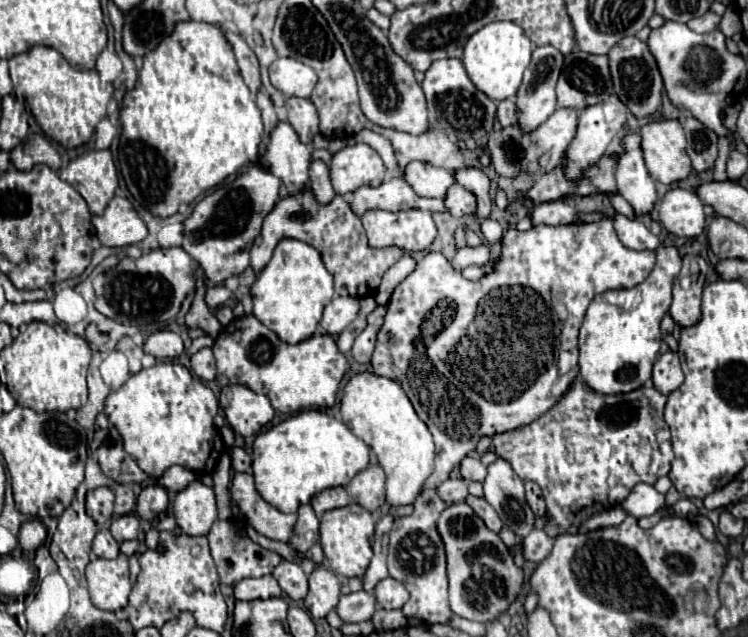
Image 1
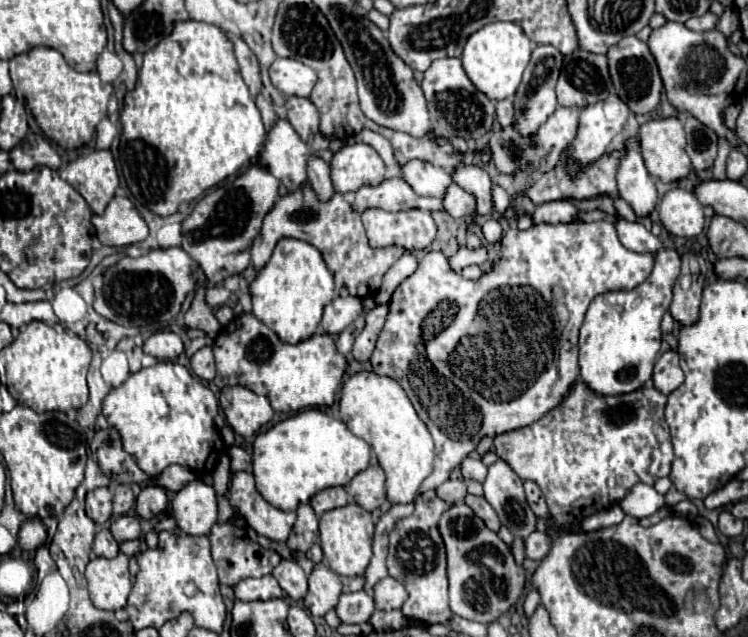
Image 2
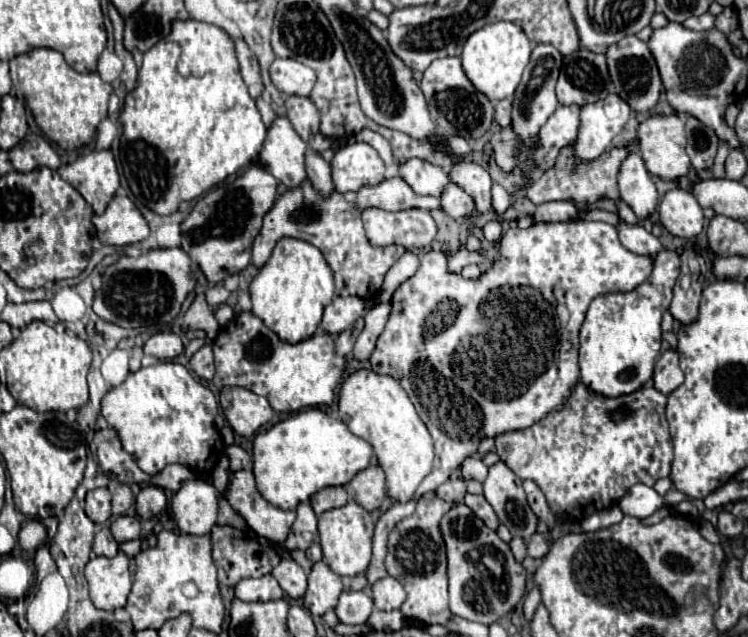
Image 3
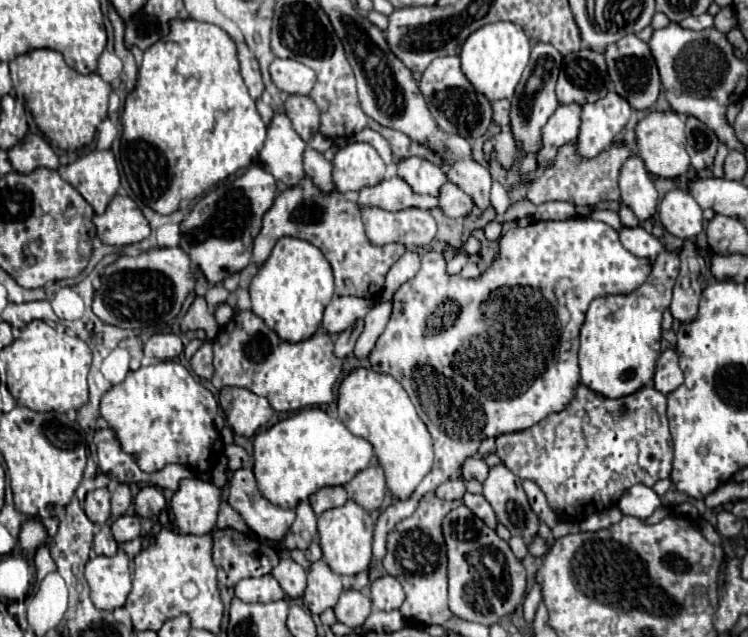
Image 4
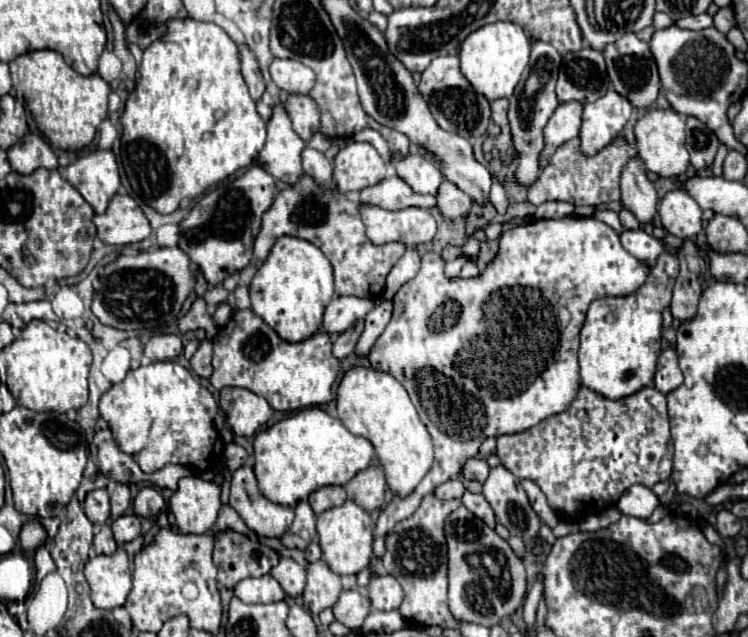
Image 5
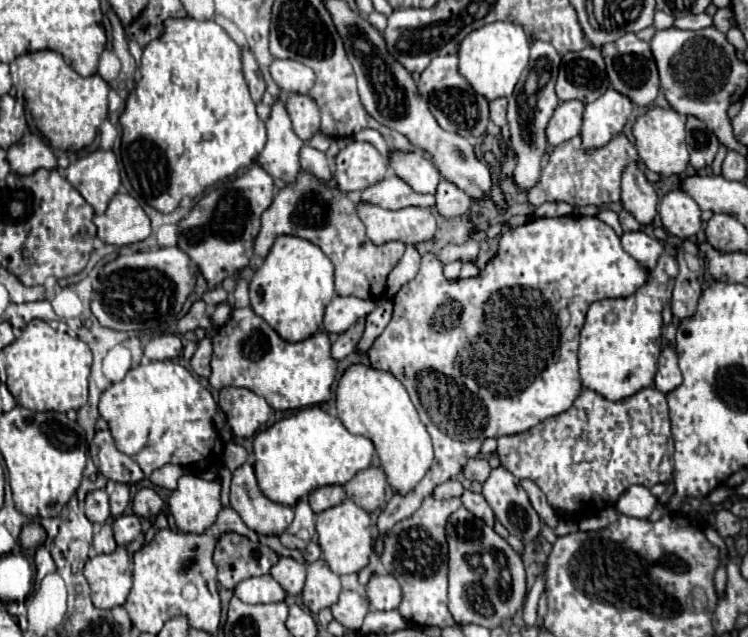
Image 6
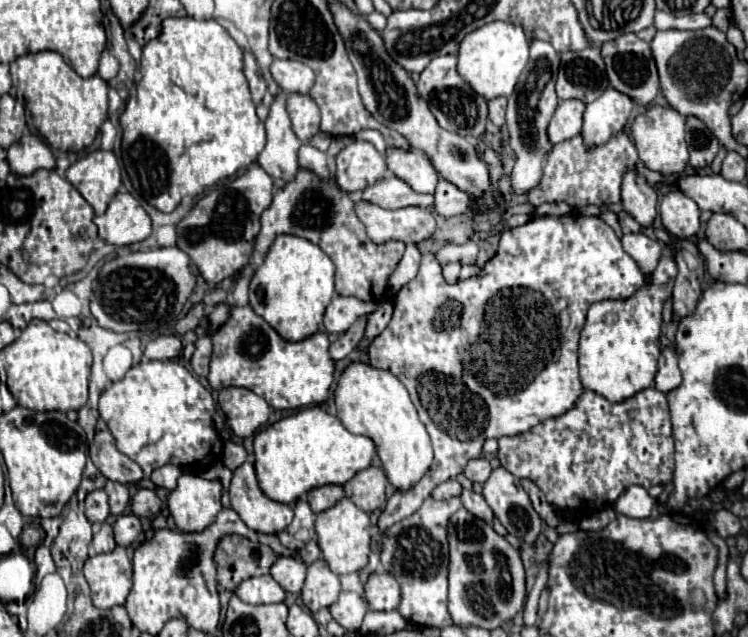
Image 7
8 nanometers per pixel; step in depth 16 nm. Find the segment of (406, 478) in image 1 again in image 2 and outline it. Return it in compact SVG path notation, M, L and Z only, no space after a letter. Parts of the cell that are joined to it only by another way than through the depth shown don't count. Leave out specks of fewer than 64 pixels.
M374 372L354 374L342 388L342 422L352 434L372 446L382 470L386 472L386 496L390 504L410 504L416 500L420 484L434 468L434 442L426 424L418 418L412 402L400 384Z

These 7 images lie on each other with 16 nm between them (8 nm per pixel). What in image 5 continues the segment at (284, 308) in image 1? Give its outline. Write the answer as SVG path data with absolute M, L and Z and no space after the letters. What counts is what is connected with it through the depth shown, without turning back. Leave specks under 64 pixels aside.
M282 236L276 240L270 256L250 282L252 312L256 312L256 316L260 316L282 340L288 342L306 340L320 328L324 308L332 294L334 276L328 258L314 244L294 236Z

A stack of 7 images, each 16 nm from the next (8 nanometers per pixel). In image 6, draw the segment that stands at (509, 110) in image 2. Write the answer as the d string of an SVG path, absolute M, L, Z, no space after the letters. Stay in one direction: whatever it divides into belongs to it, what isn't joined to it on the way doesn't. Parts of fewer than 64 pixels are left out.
M498 98L490 102L490 112L492 112L492 122L496 126L506 126L506 108L508 108L508 100L506 98Z

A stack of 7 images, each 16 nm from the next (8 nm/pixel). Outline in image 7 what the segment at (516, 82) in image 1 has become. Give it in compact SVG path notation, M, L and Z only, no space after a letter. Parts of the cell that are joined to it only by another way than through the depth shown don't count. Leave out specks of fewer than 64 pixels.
M490 22L482 28L470 32L460 42L458 52L458 72L460 76L486 100L494 100L500 96L510 96L514 92L514 86L528 64L528 40L520 26L512 22Z

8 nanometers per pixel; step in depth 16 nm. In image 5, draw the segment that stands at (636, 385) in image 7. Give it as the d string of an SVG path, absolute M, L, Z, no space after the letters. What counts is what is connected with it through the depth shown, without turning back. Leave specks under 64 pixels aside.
M662 252L648 274L648 280L628 296L606 296L590 304L580 330L580 378L586 388L618 400L648 386L656 372L660 354L662 312L670 306L674 280L678 276L678 256Z

